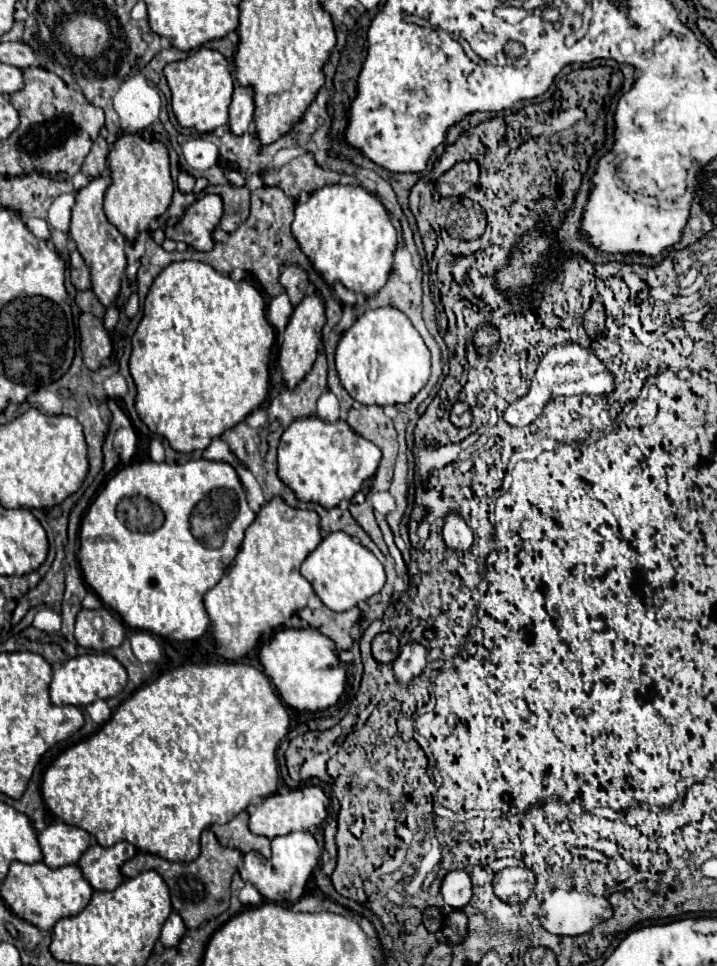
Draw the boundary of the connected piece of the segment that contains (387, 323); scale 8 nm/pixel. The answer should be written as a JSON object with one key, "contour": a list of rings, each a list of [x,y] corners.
{"contour":[[[397,308],[367,310],[341,336],[335,352],[335,366],[343,388],[365,406],[407,404],[427,384],[429,364],[431,354],[423,338]]]}

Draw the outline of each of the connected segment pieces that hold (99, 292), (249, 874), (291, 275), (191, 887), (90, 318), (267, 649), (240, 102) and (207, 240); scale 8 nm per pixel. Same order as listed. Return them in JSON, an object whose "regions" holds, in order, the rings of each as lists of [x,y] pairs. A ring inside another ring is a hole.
{"regions":[[[[99,176],[77,192],[73,214],[71,214],[71,232],[69,232],[77,244],[77,250],[81,252],[81,256],[89,268],[89,272],[91,272],[91,288],[105,308],[109,308],[117,300],[117,294],[121,288],[121,278],[123,278],[125,266],[127,266],[125,252],[123,252],[125,238],[107,220],[107,216],[103,212],[103,196],[105,196],[105,190],[109,184],[111,184],[109,176],[107,178]]],[[[297,830],[287,836],[277,836],[271,840],[271,858],[263,858],[259,852],[247,852],[243,856],[243,868],[241,868],[241,878],[245,882],[255,884],[259,892],[267,900],[273,902],[287,902],[293,904],[304,895],[306,884],[312,875],[313,868],[317,866],[321,848],[317,846],[313,834],[309,830]]],[[[287,266],[287,268],[283,268],[283,272],[281,272],[281,276],[279,276],[279,282],[281,282],[281,286],[285,288],[291,304],[297,306],[297,304],[303,300],[301,284],[307,286],[307,274],[305,274],[299,266]]],[[[205,830],[201,834],[201,856],[189,864],[173,864],[167,862],[159,856],[153,854],[145,854],[139,852],[135,858],[127,860],[121,866],[121,874],[125,878],[133,878],[143,870],[155,870],[163,876],[163,880],[167,882],[169,890],[171,890],[171,904],[173,910],[183,918],[187,928],[199,928],[205,920],[215,918],[219,914],[223,914],[229,908],[229,896],[231,896],[231,878],[237,870],[241,852],[233,850],[233,848],[225,848],[217,842],[215,834],[211,830]]],[[[83,312],[79,316],[79,334],[81,334],[81,354],[83,354],[83,362],[87,364],[87,368],[97,370],[103,362],[103,358],[107,358],[111,354],[111,338],[105,332],[103,320],[99,320],[93,314]]],[[[313,628],[279,630],[259,650],[259,662],[275,684],[281,700],[301,712],[317,712],[333,706],[345,690],[345,668],[337,658],[335,644]]],[[[235,86],[233,100],[229,106],[229,130],[235,134],[243,134],[251,130],[255,114],[253,88],[251,86]]],[[[203,194],[189,208],[185,208],[185,214],[171,230],[165,230],[165,238],[185,242],[189,248],[199,252],[209,252],[215,244],[213,230],[219,226],[221,216],[223,216],[221,196]]]]}

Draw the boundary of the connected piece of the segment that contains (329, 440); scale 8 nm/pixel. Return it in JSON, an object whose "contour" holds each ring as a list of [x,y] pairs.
{"contour":[[[315,416],[295,420],[281,436],[277,454],[277,476],[287,484],[297,500],[335,508],[341,500],[351,500],[365,480],[373,478],[381,462],[381,450],[355,434],[347,422],[321,422]]]}

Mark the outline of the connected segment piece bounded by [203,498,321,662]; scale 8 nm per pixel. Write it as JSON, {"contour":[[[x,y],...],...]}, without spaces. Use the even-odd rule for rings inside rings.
{"contour":[[[279,498],[259,510],[253,524],[245,530],[239,554],[217,586],[203,596],[217,656],[231,662],[241,660],[261,634],[281,628],[297,610],[307,606],[313,588],[299,574],[299,566],[319,542],[319,516],[313,510],[291,508]]]}

